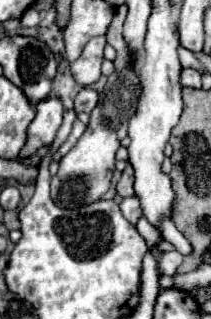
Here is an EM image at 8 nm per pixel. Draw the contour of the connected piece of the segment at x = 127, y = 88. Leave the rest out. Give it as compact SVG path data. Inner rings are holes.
M113 20L107 30L107 42L117 50L117 58L113 60L115 72L107 78L99 104L91 112L87 130L71 148L71 152L59 162L59 172L51 180L51 198L61 208L77 208L103 198L111 186L115 154L121 146L121 140L127 136L127 122L135 116L135 106L139 104L139 76L135 66L127 66L127 42L123 42L123 30L117 26L117 20Z

